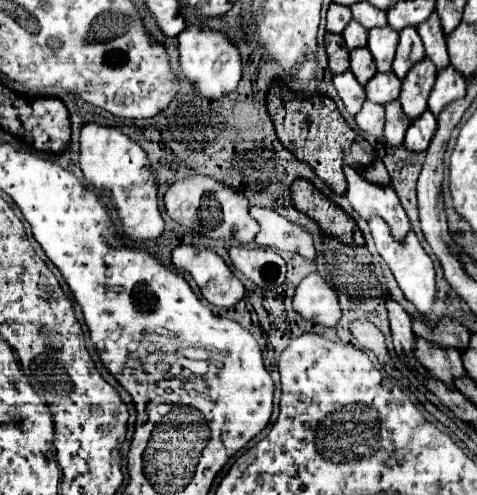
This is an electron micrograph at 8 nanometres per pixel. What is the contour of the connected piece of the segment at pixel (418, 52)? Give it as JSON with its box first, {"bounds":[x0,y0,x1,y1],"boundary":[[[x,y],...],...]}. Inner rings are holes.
{"bounds":[393,27,425,79],"boundary":[[[405,27],[399,33],[399,43],[397,43],[397,55],[393,61],[393,71],[399,79],[403,79],[407,75],[407,71],[423,61],[425,51],[423,51],[423,41],[419,39],[417,27]]]}

